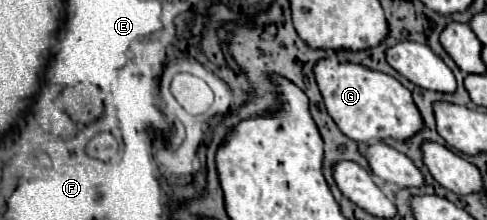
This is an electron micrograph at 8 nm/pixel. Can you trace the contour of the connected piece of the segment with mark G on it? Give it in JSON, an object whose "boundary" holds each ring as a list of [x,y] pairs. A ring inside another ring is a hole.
{"boundary":[[[321,59],[315,67],[315,75],[329,115],[337,127],[355,143],[375,143],[385,139],[409,141],[425,127],[411,91],[391,75],[369,71],[353,63],[343,65],[333,59]]]}

